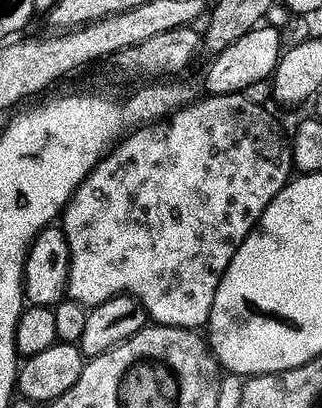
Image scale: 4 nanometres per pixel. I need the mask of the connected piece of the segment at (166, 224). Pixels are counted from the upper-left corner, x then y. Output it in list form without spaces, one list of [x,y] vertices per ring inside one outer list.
[[[209,94],[206,97],[206,100],[197,100],[189,104],[193,112],[197,112],[197,120],[193,120],[193,128],[197,128],[197,132],[193,132],[193,136],[185,136],[185,140],[213,140],[213,148],[209,148],[209,152],[129,152],[129,143],[122,139],[98,164],[89,179],[78,188],[77,193],[69,202],[69,207],[63,213],[65,237],[71,252],[67,293],[70,301],[73,299],[75,303],[82,304],[85,310],[92,310],[116,296],[133,296],[145,307],[148,319],[154,325],[194,330],[204,329],[208,325],[211,318],[211,306],[215,306],[215,294],[223,282],[225,271],[231,266],[242,242],[253,233],[253,229],[261,221],[261,216],[269,209],[271,201],[289,183],[294,166],[291,144],[287,136],[284,136],[269,121],[269,116],[263,109],[248,100],[248,95],[214,96]]]

